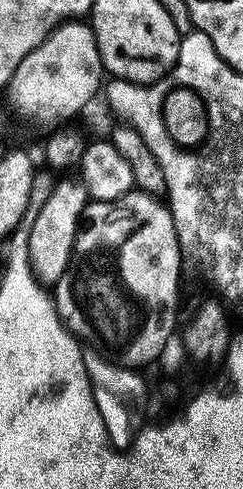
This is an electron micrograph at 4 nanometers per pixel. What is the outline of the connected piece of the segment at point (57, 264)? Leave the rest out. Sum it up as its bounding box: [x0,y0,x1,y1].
[28,177,88,284]

